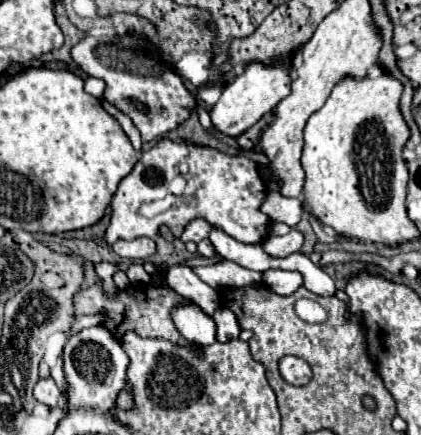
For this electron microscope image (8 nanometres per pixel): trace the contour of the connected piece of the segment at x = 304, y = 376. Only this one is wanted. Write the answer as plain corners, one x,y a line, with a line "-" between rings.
303,358
291,360
291,376
295,376
295,378
291,378
291,382
297,382
297,386
307,384
311,380
311,368
309,368
309,364

